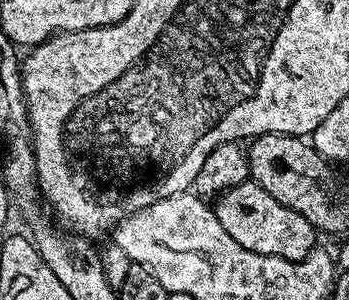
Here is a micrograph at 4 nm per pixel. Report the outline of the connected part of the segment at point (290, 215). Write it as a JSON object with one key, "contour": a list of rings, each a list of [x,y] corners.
{"contour":[[[252,179],[228,189],[214,202],[213,208],[221,227],[225,227],[225,231],[229,231],[229,235],[233,235],[233,239],[237,239],[241,247],[254,253],[304,261],[316,248],[317,230],[305,216],[277,202]]]}

